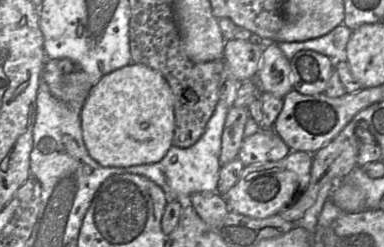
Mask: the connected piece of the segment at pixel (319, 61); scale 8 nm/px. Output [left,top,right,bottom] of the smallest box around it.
[290,50,334,95]

